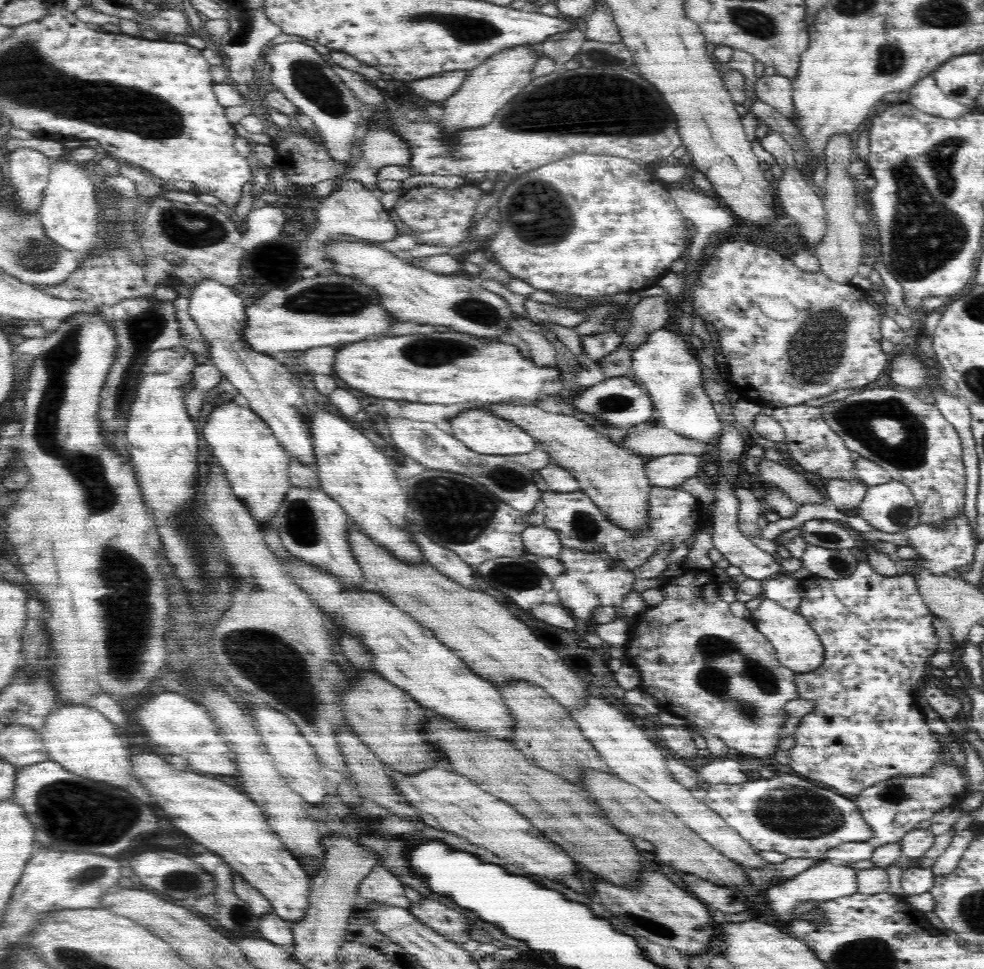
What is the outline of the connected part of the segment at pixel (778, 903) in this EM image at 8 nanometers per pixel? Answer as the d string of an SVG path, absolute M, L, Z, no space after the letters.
M822 859L816 865L796 874L796 876L781 880L776 884L769 884L764 889L765 902L767 902L770 910L769 917L773 922L775 918L789 922L792 920L792 912L798 908L800 902L831 901L858 893L857 872L858 870L848 864L835 864Z

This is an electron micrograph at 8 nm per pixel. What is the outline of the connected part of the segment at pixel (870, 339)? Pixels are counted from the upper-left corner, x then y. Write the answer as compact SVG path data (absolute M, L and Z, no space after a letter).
M734 241L720 244L714 254L710 256L708 264L703 264L702 272L698 276L696 285L693 287L693 310L701 316L703 322L712 324L717 328L719 334L719 345L721 346L720 359L726 363L728 382L733 385L741 400L752 400L754 402L773 404L775 407L786 407L801 405L812 398L828 396L836 390L845 388L864 388L871 385L874 380L880 378L880 374L887 369L888 355L884 352L880 340L880 312L868 302L867 291L864 291L851 283L834 282L822 271L804 272L797 268L791 259L780 255L771 247L754 246L745 242Z

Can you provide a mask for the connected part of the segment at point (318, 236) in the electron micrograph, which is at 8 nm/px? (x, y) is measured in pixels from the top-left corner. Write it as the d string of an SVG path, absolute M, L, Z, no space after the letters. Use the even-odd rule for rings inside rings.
M342 179L332 194L323 197L323 202L315 214L317 214L317 223L313 228L314 232L307 234L307 237L318 242L331 242L332 234L348 234L356 240L378 244L393 239L398 234L394 221L390 219L387 209L374 195L372 188L352 179Z

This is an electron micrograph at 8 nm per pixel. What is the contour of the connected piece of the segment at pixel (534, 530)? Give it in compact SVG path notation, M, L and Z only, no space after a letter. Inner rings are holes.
M544 525L528 526L521 536L526 552L542 558L555 557L564 548L558 534Z

